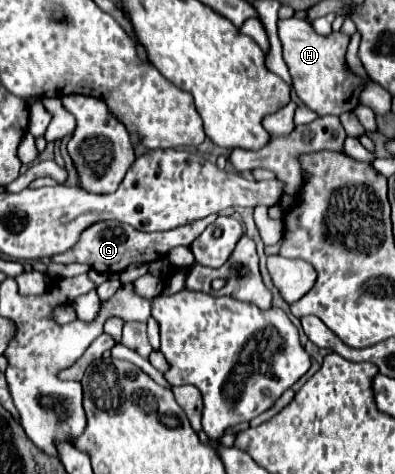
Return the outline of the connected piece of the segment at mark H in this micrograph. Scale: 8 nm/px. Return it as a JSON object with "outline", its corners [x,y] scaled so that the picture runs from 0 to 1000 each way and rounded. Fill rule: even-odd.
{"outline":[[[732,36],[706,44],[706,82],[716,91],[716,124],[742,162],[742,184],[757,209],[792,230],[803,243],[868,243],[909,226],[904,188],[924,188],[924,171],[878,141],[878,95],[884,74],[863,65],[843,65],[833,74],[803,74],[787,49],[772,40]]]}

